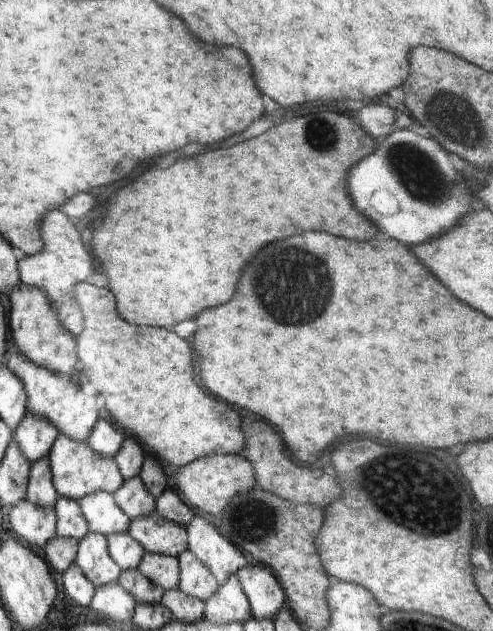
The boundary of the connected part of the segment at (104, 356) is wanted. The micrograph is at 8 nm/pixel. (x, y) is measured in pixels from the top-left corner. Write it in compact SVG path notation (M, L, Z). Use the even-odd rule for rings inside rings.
M88 282L74 286L84 314L85 328L77 340L79 368L106 397L108 411L118 427L132 431L145 450L176 469L198 457L216 453L242 453L246 435L240 415L204 393L194 381L194 359L188 341L160 327L136 327L120 319L110 289Z

